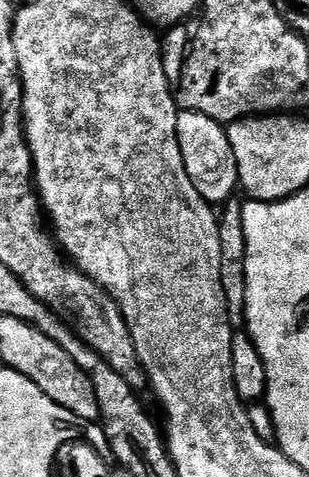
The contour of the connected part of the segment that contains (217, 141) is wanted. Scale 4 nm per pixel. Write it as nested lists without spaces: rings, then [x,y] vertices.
[[[181,110],[177,114],[177,137],[179,150],[183,154],[183,166],[187,166],[187,178],[195,182],[195,190],[203,194],[206,202],[221,206],[225,201],[234,199],[236,192],[233,191],[239,188],[237,159],[228,131],[221,123],[207,118],[207,114]]]

